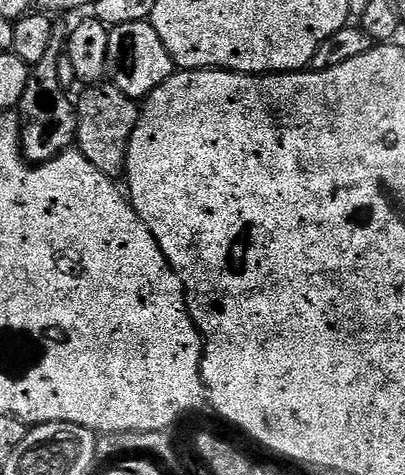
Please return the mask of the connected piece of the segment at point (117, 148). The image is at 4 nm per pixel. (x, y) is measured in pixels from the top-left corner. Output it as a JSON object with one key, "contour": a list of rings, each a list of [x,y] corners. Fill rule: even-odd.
{"contour":[[[97,82],[83,90],[85,92],[74,100],[77,112],[75,147],[86,158],[86,162],[90,162],[90,166],[98,166],[102,174],[119,181],[125,175],[128,143],[140,120],[141,105],[122,94],[122,90],[118,90],[118,86],[111,82]]]}

